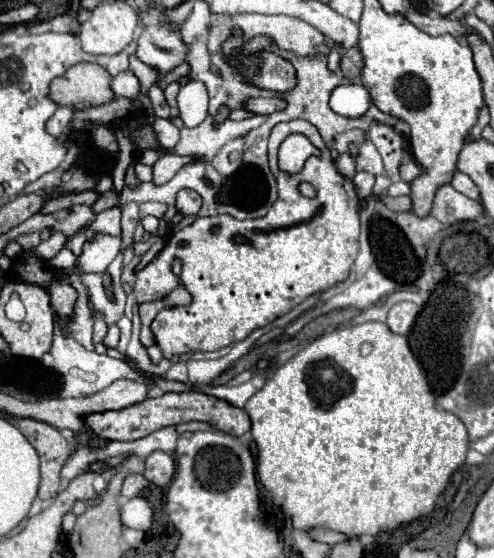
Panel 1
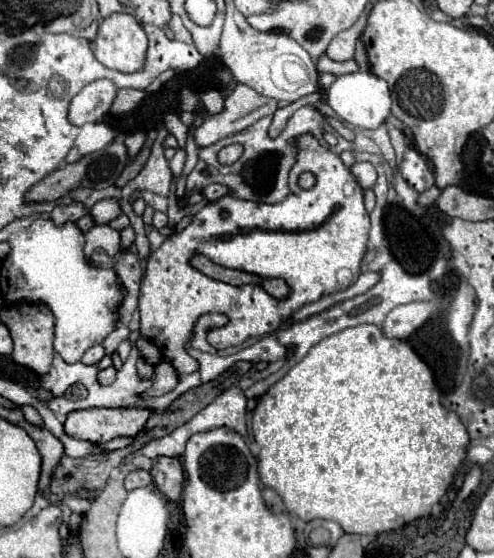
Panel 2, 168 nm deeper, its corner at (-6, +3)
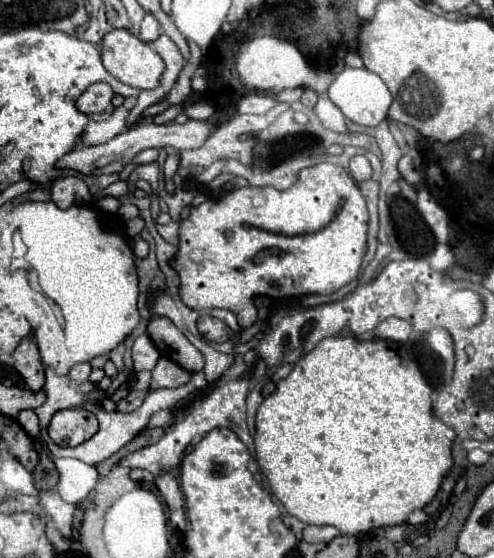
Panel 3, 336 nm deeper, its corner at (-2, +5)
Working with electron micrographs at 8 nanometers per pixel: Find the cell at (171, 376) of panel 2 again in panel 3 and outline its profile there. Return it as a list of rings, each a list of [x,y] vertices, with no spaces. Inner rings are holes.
[[[161,357],[157,367],[153,369],[153,389],[179,387],[179,385],[185,385],[189,379],[191,379],[189,371],[185,371],[181,365],[165,357]]]

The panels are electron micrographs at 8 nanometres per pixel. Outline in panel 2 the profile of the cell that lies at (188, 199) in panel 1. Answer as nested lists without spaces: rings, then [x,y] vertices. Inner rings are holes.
[[[217,183],[207,185],[207,187],[201,189],[201,195],[203,195],[207,201],[217,201],[217,199],[221,199],[225,193],[229,193],[229,189],[223,187],[223,185],[217,185]]]

